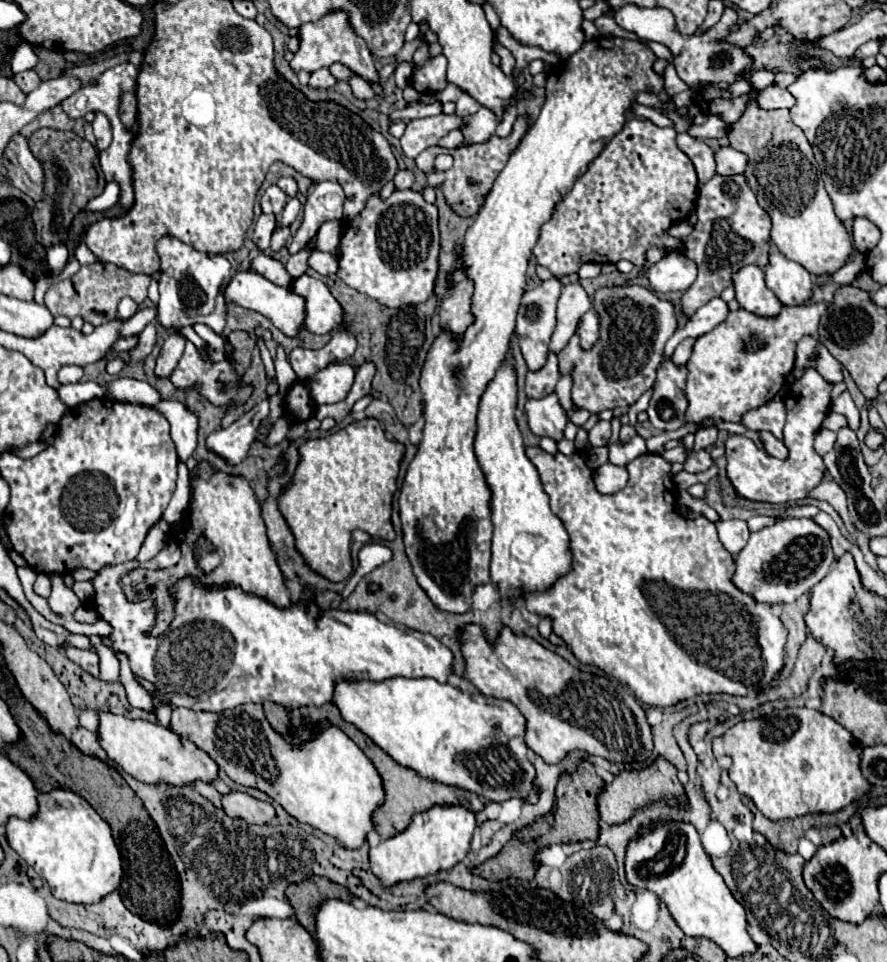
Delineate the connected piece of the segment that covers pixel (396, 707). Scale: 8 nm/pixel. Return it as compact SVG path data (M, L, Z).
M346 678L334 684L332 704L338 706L342 718L362 730L376 746L390 754L398 764L428 776L430 780L440 780L444 784L460 786L464 790L476 792L484 800L504 802L512 796L528 798L536 802L536 788L532 786L534 768L526 758L524 744L524 716L520 710L508 702L494 696L484 696L480 692L464 692L450 684L442 684L434 678L386 678L380 682Z

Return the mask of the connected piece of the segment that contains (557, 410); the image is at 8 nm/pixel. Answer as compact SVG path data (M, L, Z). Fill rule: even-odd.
M546 394L544 398L528 398L526 416L530 430L538 436L550 436L554 440L562 438L562 430L566 426L566 412L558 404L556 394Z

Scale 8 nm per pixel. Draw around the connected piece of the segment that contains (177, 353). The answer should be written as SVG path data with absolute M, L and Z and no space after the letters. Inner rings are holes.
M170 332L162 344L162 350L160 350L160 356L156 360L156 374L158 376L164 376L168 378L172 368L178 364L182 352L184 352L184 344L186 344L186 338L180 334L180 332Z

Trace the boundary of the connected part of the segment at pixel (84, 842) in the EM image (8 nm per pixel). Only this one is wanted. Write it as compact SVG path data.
M66 788L38 794L38 814L28 820L10 816L6 822L8 844L42 876L56 898L76 904L94 904L118 888L122 858L108 824L86 798Z

